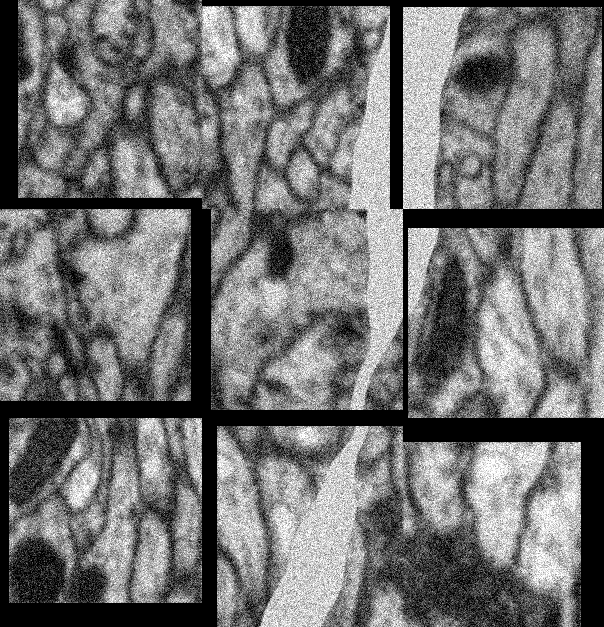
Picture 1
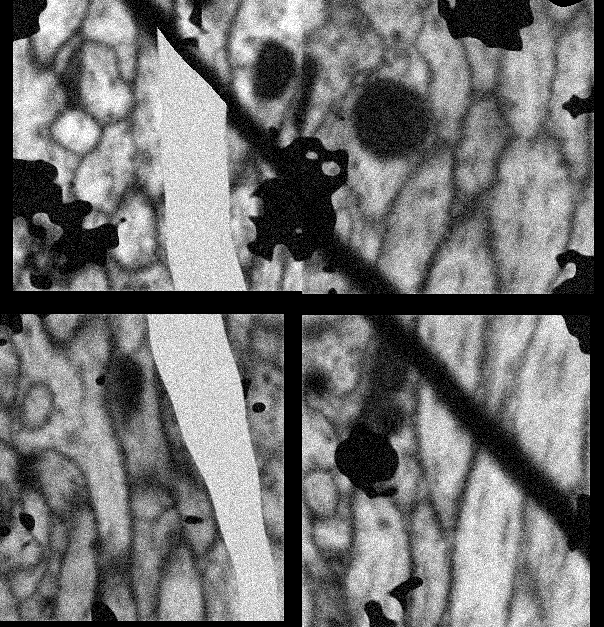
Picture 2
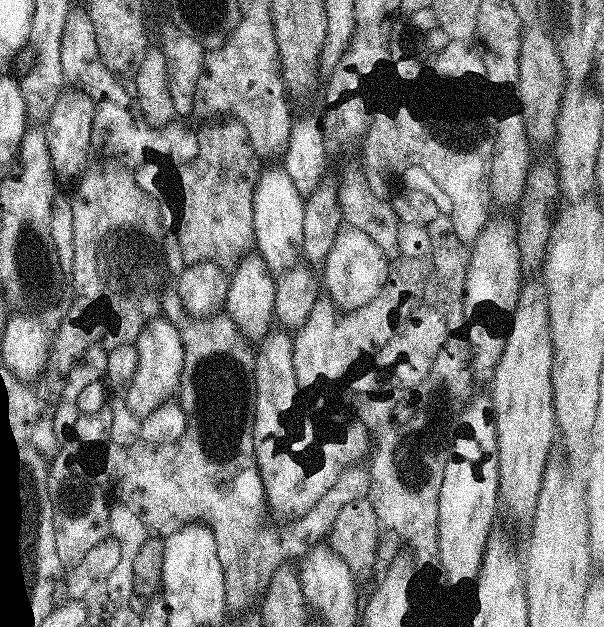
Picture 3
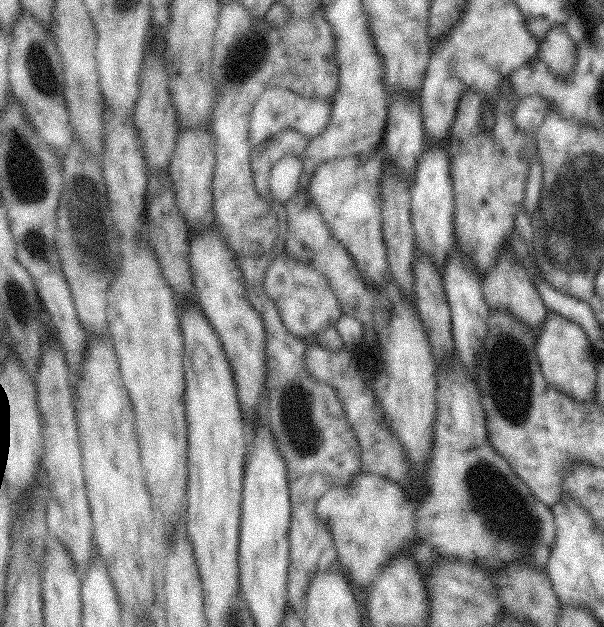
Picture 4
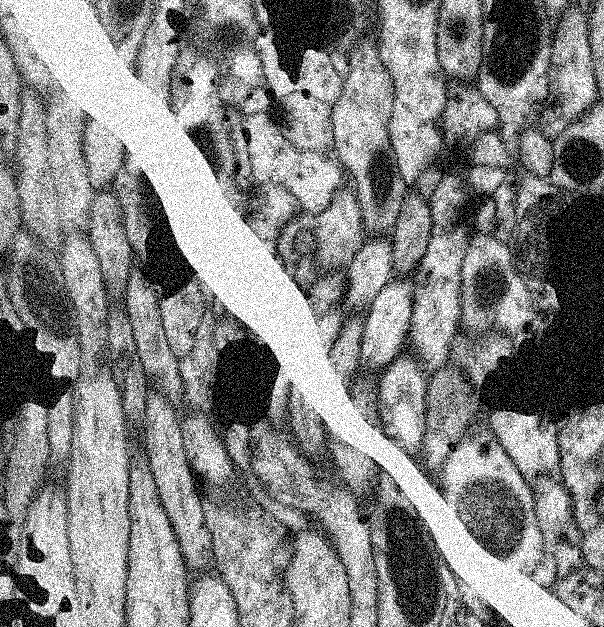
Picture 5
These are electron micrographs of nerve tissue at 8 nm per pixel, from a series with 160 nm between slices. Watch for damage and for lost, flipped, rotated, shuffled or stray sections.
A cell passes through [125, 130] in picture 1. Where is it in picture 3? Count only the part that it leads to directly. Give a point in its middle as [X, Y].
[160, 352]

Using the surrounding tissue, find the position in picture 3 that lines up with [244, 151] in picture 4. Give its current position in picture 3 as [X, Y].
[451, 213]

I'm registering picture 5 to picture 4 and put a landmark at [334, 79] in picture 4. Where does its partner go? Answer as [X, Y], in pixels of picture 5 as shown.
[316, 153]

